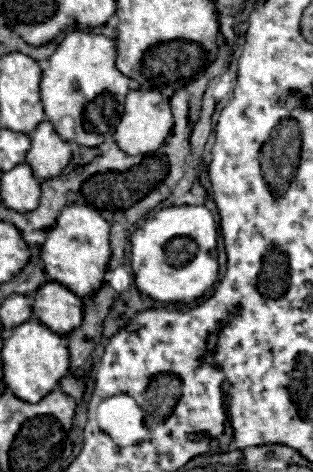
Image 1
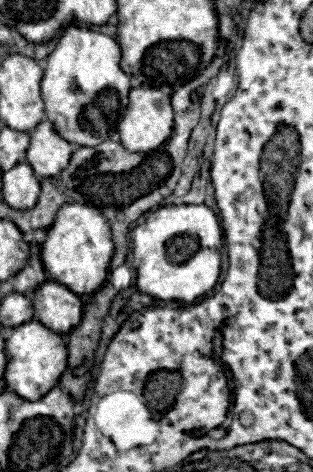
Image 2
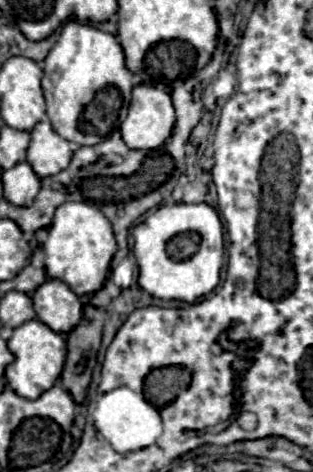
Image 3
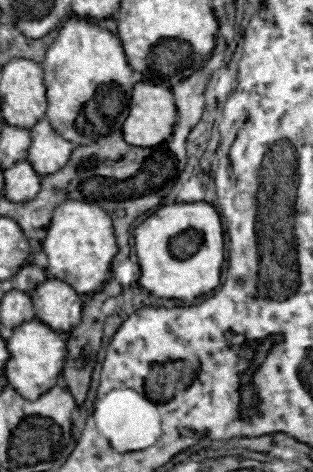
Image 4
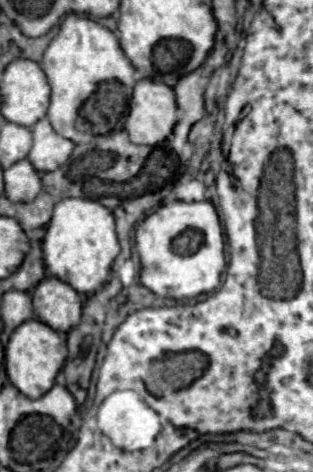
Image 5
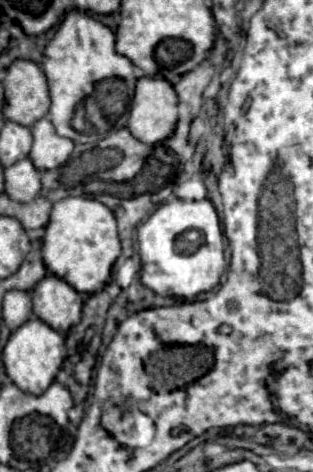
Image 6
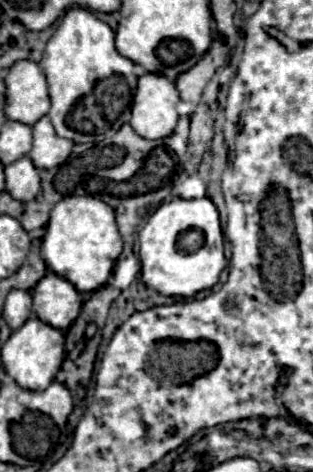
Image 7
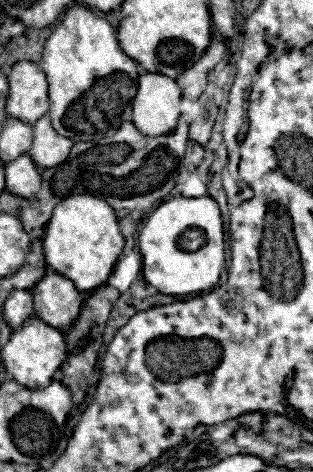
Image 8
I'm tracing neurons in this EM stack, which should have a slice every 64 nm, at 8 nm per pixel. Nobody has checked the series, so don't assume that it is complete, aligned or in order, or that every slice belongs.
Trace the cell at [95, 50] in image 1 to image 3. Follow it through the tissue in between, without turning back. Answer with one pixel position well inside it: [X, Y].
[85, 59]

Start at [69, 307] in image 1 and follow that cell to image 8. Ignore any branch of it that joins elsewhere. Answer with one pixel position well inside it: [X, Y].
[56, 301]

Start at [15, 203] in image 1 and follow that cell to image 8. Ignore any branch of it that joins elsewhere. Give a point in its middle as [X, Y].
[23, 179]

